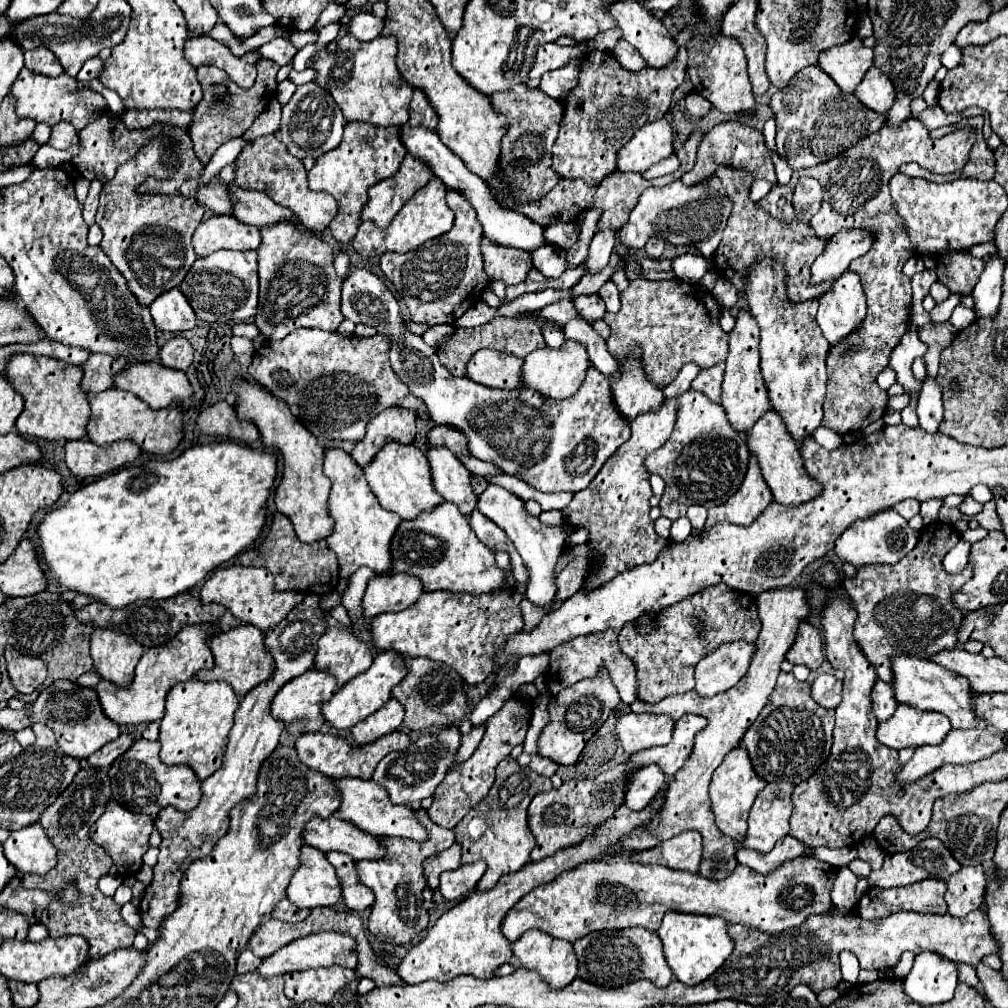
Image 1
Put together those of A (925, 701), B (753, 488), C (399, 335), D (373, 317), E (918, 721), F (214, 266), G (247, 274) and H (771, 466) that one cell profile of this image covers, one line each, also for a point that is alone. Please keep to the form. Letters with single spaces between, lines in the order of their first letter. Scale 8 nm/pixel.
A
B
C D
E
F G
H

